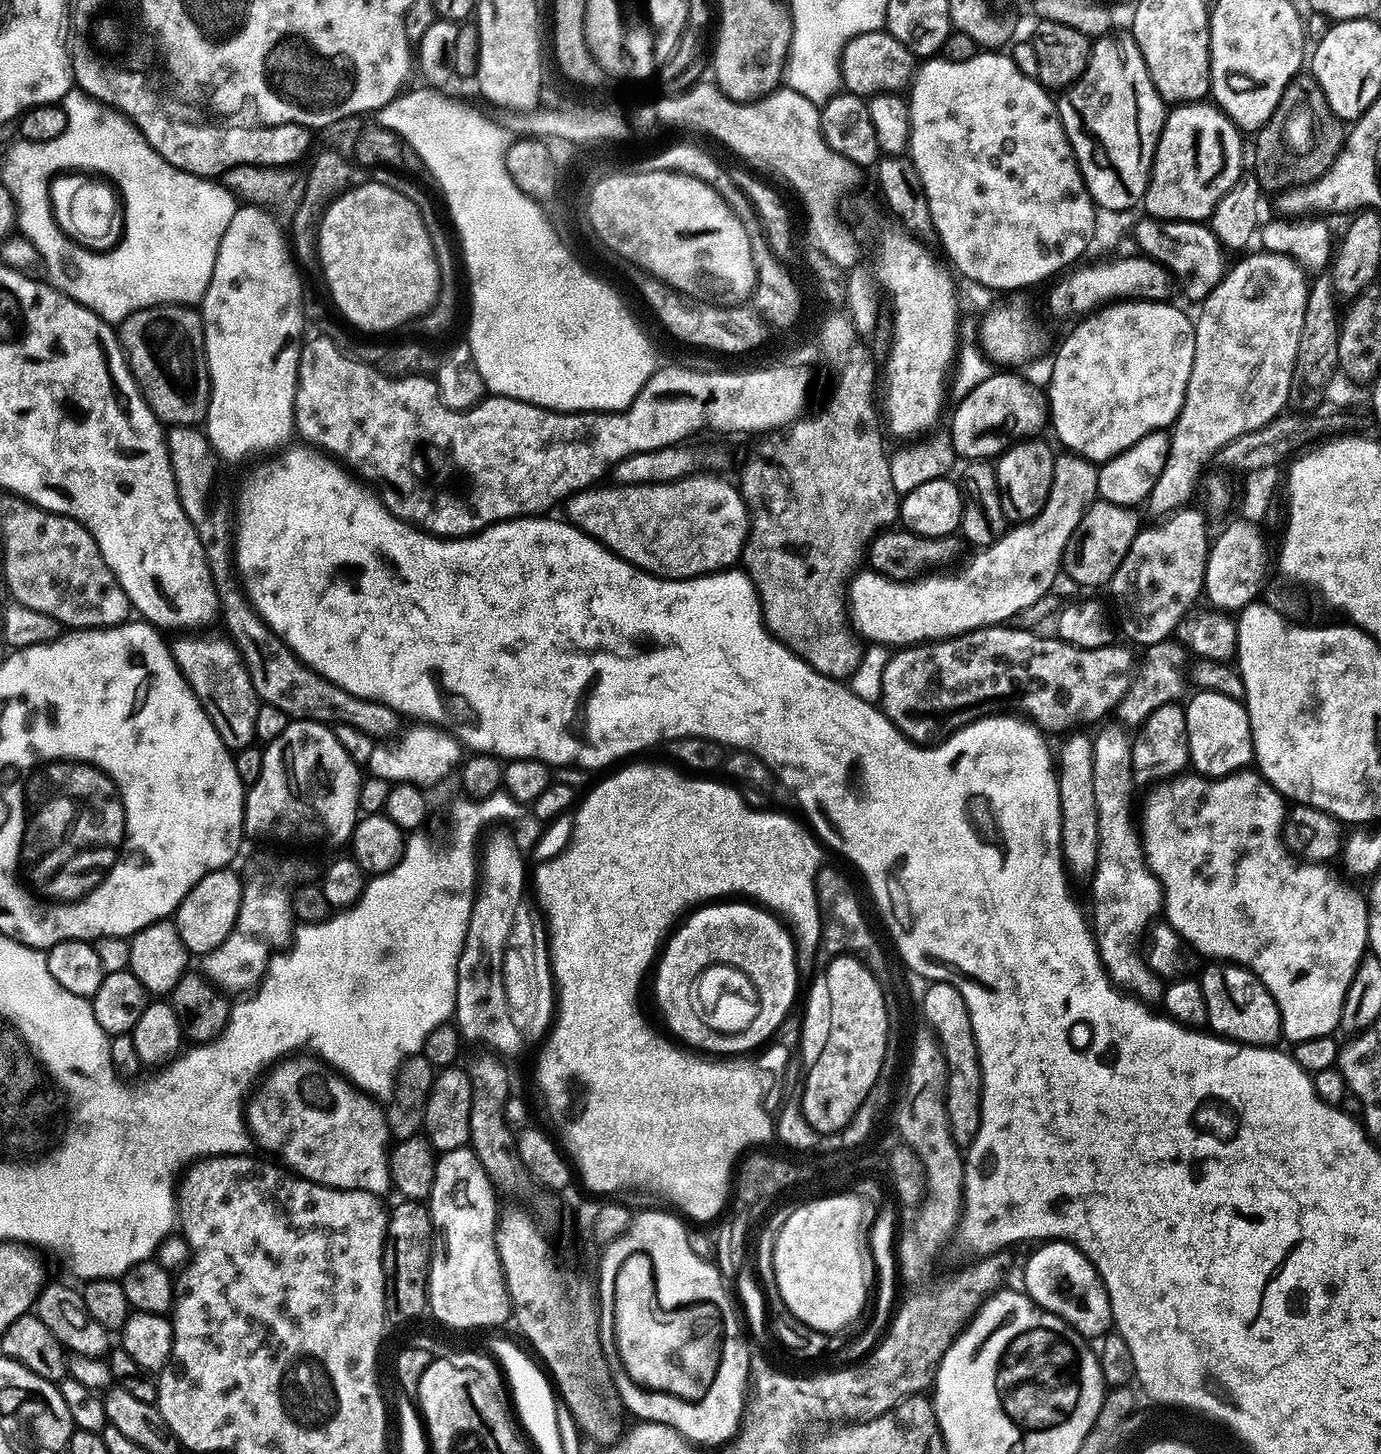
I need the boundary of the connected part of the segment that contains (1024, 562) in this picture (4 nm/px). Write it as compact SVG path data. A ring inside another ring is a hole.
M1080 468L1074 469L1072 476L1057 474L1051 483L1050 494L1047 495L1043 510L1034 519L1009 527L990 547L979 549L975 553L976 556L958 574L948 572L931 575L934 576L932 578L924 576L916 581L898 581L883 576L880 572L857 571L848 585L846 597L850 619L857 633L873 644L905 648L1011 621L1020 610L1028 608L1053 589L1055 577L1062 570L1066 542L1084 517L1085 509L1095 501L1097 494L1096 475L1084 476Z

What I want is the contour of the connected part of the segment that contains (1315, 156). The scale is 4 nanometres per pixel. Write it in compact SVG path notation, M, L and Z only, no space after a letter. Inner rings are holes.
M1306 102L1306 104L1308 104L1308 114L1312 118L1310 120L1312 122L1310 124L1312 140L1310 140L1310 146L1306 150L1296 150L1296 148L1292 148L1288 144L1286 134L1284 134L1284 118L1272 118L1266 125L1266 131L1255 137L1255 140L1257 139L1257 150L1268 152L1269 158L1272 159L1269 164L1264 160L1258 161L1256 169L1254 169L1256 181L1259 182L1261 189L1276 188L1275 190L1283 190L1289 186L1295 186L1307 181L1309 178L1319 176L1320 173L1332 165L1340 149L1344 147L1346 139L1345 125L1334 114L1334 110L1330 110L1328 103ZM1286 158L1290 160L1284 160ZM1268 168L1272 172L1268 172Z

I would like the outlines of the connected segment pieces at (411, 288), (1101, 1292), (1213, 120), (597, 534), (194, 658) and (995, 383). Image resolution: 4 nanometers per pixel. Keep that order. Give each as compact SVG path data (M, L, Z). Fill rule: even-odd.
M358 184L338 196L320 219L320 267L336 308L364 332L388 332L419 321L439 298L440 268L431 235L418 214L418 206L398 194L390 184Z
M1052 1240L1040 1248L1024 1264L1023 1291L1039 1308L1054 1313L1066 1321L1079 1336L1103 1338L1113 1327L1112 1307L1108 1291L1100 1280L1096 1268L1083 1252L1066 1240Z
M1197 102L1173 107L1164 117L1164 125L1156 143L1156 153L1152 159L1152 173L1148 176L1146 194L1142 201L1147 215L1154 220L1190 220L1204 222L1211 217L1218 206L1222 194L1238 182L1244 168L1244 144L1242 133L1226 113L1212 102Z
M693 474L683 476L680 480L675 480L672 484L617 484L609 483L609 488L600 488L604 486L593 486L591 488L582 488L579 492L572 493L563 501L563 515L569 524L573 524L575 528L580 528L587 536L593 536L598 543L604 545L605 548L615 552L616 555L628 560L635 568L640 568L644 572L648 572L652 576L662 576L666 580L686 580L693 576L707 576L711 573L721 570L728 570L733 567L732 564L741 559L744 544L748 540L748 508L744 505L744 498L740 495L740 489L735 483L732 484L728 480L723 480L720 476L699 476Z
M188 634L185 640L172 640L172 657L180 668L180 673L200 699L214 730L222 738L229 750L247 748L256 740L254 734L254 714L258 707L258 697L250 682L248 668L240 658L240 651L231 639L207 640L204 634Z
M1000 370L994 372L955 405L952 424L948 426L948 431L957 457L967 461L993 459L1011 443L1039 435L1041 433L1039 431L1047 425L1050 409L1045 391L1041 387L1030 384L1023 375L1010 372L1013 371Z

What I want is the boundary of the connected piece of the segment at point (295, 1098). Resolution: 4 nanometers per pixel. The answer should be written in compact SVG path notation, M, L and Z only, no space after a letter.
M292 1054L281 1059L259 1081L260 1089L258 1084L246 1104L249 1133L257 1145L261 1144L266 1151L273 1152L277 1161L283 1162L295 1175L305 1180L325 1184L327 1188L349 1188L384 1194L384 1191L392 1188L392 1175L388 1169L390 1137L385 1109L381 1105L379 1108L376 1105L379 1103L368 1092L343 1075L324 1076L325 1065L311 1055L304 1055L308 1054Z

